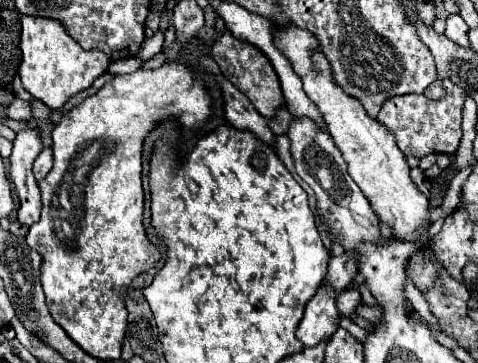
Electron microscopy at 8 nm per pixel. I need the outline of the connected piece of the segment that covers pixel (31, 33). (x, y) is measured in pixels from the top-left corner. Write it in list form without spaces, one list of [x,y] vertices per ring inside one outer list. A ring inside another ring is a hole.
[[[21,17],[21,53],[19,77],[23,87],[51,109],[61,109],[73,95],[91,87],[111,63],[103,51],[83,51],[67,33],[63,23],[45,17]]]

